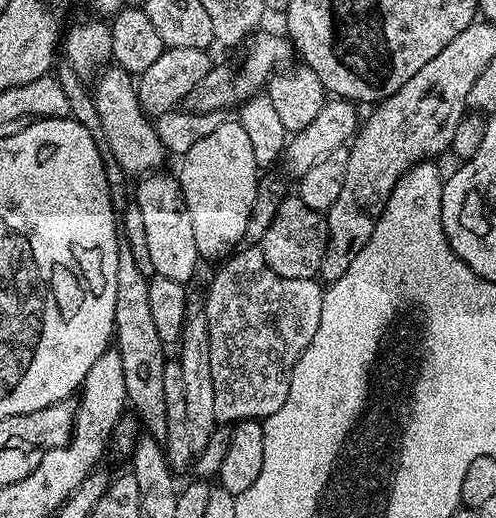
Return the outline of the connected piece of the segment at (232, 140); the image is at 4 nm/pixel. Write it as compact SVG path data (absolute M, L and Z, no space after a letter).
M223 120L220 128L188 148L180 162L182 171L177 171L176 177L188 204L188 216L192 216L198 257L225 259L235 249L234 242L245 239L245 228L252 219L254 201L258 198L260 167L252 152L252 140L248 140L241 121Z

